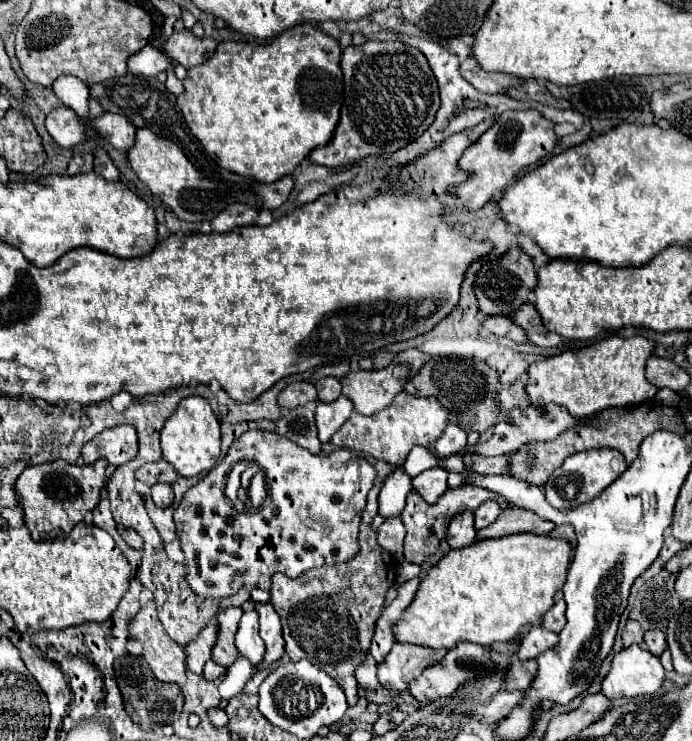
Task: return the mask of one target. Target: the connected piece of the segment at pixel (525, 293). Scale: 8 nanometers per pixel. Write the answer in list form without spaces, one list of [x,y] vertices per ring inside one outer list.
[[[519,247],[511,249],[511,257],[505,255],[503,259],[493,261],[491,269],[489,265],[487,267],[483,265],[483,269],[476,275],[477,280],[473,285],[473,290],[477,295],[479,309],[483,311],[483,315],[513,315],[521,305],[533,301],[531,295],[537,285],[537,271],[529,255]]]

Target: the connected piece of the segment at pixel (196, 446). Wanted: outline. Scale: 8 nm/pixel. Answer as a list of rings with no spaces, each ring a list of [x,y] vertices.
[[[187,397],[181,399],[175,413],[167,419],[161,429],[161,451],[163,459],[175,467],[175,471],[183,477],[199,475],[201,471],[209,471],[215,467],[221,453],[221,429],[211,405],[203,397]]]

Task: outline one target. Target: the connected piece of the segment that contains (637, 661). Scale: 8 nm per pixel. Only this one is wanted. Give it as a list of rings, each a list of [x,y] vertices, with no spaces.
[[[633,645],[613,657],[611,671],[603,679],[601,687],[603,695],[609,699],[649,697],[661,689],[663,679],[665,669],[659,657],[639,645]]]

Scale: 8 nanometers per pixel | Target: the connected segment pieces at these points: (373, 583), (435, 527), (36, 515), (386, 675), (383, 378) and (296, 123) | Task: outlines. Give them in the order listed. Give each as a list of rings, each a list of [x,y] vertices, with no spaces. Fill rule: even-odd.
[[[375,460],[374,464],[378,475],[374,482],[375,487],[367,497],[367,507],[363,511],[359,533],[361,551],[347,563],[309,569],[305,571],[305,575],[299,575],[295,579],[285,577],[283,573],[275,573],[271,587],[271,603],[281,615],[287,655],[293,661],[309,659],[315,667],[321,667],[325,673],[337,679],[349,699],[349,707],[359,701],[359,687],[353,671],[359,663],[363,663],[369,651],[375,623],[381,615],[381,607],[385,601],[385,593],[397,577],[395,559],[393,555],[385,557],[385,553],[381,551],[377,543],[377,529],[371,527],[371,521],[377,515],[379,489],[385,478],[398,466],[381,460]]]
[[[461,485],[457,489],[447,489],[441,499],[437,499],[437,503],[429,505],[425,503],[425,499],[421,499],[421,495],[417,495],[415,491],[411,491],[407,495],[407,505],[401,513],[401,519],[403,519],[403,525],[407,529],[407,537],[405,537],[405,559],[409,563],[421,563],[423,559],[427,559],[429,555],[433,555],[439,547],[439,541],[445,537],[445,531],[447,531],[447,525],[449,525],[449,519],[461,511],[475,511],[481,503],[485,501],[497,501],[503,509],[509,509],[511,503],[505,503],[505,499],[501,499],[495,491],[489,491],[489,489],[483,489],[483,487],[473,487],[473,485]]]
[[[99,459],[91,465],[69,465],[65,461],[49,461],[43,465],[29,467],[17,479],[17,495],[21,497],[21,505],[25,509],[25,525],[31,531],[35,541],[45,539],[65,539],[69,531],[83,521],[85,513],[93,511],[93,507],[101,501],[101,495],[107,487],[105,469],[109,463]]]
[[[393,643],[393,649],[385,661],[377,667],[379,683],[385,689],[407,689],[409,681],[421,675],[423,669],[437,663],[445,655],[445,649],[429,649],[421,645]]]
[[[407,349],[399,355],[395,355],[395,359],[389,363],[389,367],[385,369],[373,369],[373,371],[357,371],[357,373],[347,373],[341,379],[343,385],[343,395],[353,403],[355,411],[361,415],[373,415],[377,411],[381,411],[383,407],[387,407],[397,393],[403,391],[403,385],[419,373],[421,365],[425,365],[429,361],[429,355],[421,353],[419,349]]]
[[[311,23],[295,25],[265,45],[223,41],[205,65],[189,69],[183,79],[185,93],[177,97],[177,105],[191,133],[221,167],[243,177],[271,183],[291,175],[315,147],[323,147],[331,141],[343,103],[341,53],[339,41],[315,29]]]

